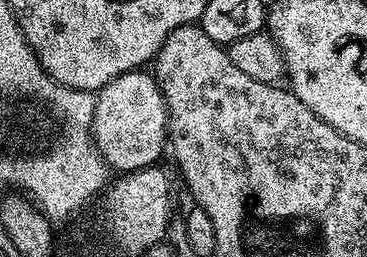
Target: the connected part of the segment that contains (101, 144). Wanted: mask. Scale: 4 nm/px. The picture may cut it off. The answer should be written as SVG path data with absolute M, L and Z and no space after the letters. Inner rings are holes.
M149 71L125 72L97 92L92 135L98 153L119 173L138 172L161 161L162 147L168 144L168 113L158 82Z

